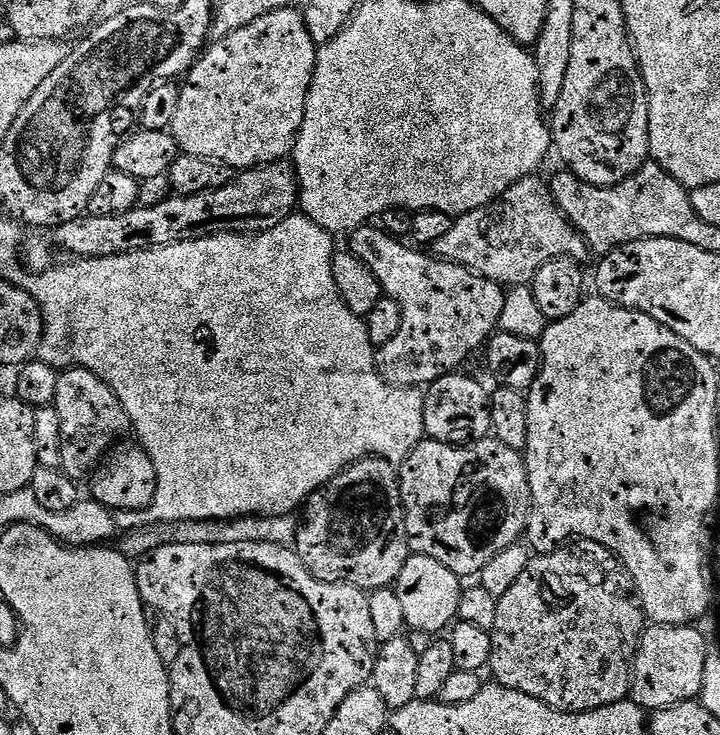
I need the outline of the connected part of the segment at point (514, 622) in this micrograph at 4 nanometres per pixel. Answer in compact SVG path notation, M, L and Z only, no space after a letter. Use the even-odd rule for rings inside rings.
M580 540L578 546L580 546L580 548L568 548L572 546L564 546L559 550L553 550L549 551L547 554L541 554L542 556L538 557L537 560L535 557L535 559L529 563L528 569L525 570L522 574L522 578L518 578L518 582L515 584L515 586L510 590L506 590L506 594L504 596L499 597L500 605L498 606L498 618L496 619L495 628L493 628L490 633L490 672L493 672L493 674L496 675L493 676L495 683L506 686L510 690L518 690L522 694L528 694L530 698L538 698L543 704L550 706L551 708L556 708L559 712L593 712L599 708L605 708L611 704L617 704L620 700L629 699L632 678L634 675L634 661L636 658L636 651L639 648L641 639L646 631L646 624L640 621L642 616L638 614L637 607L632 606L630 606L630 616L628 616L630 620L618 620L618 622L616 622L616 620L612 620L612 622L598 622L598 568L600 568L600 566L619 566L621 560L620 557L614 555L610 549L604 548L600 544L595 544L593 541Z

